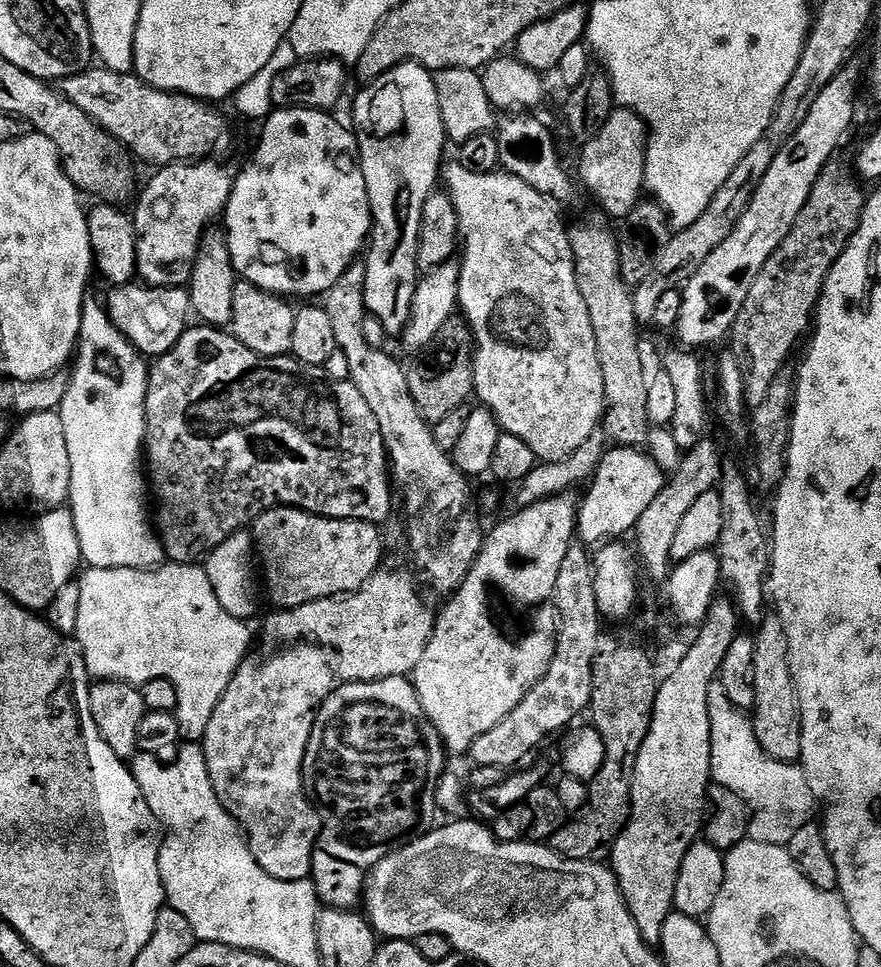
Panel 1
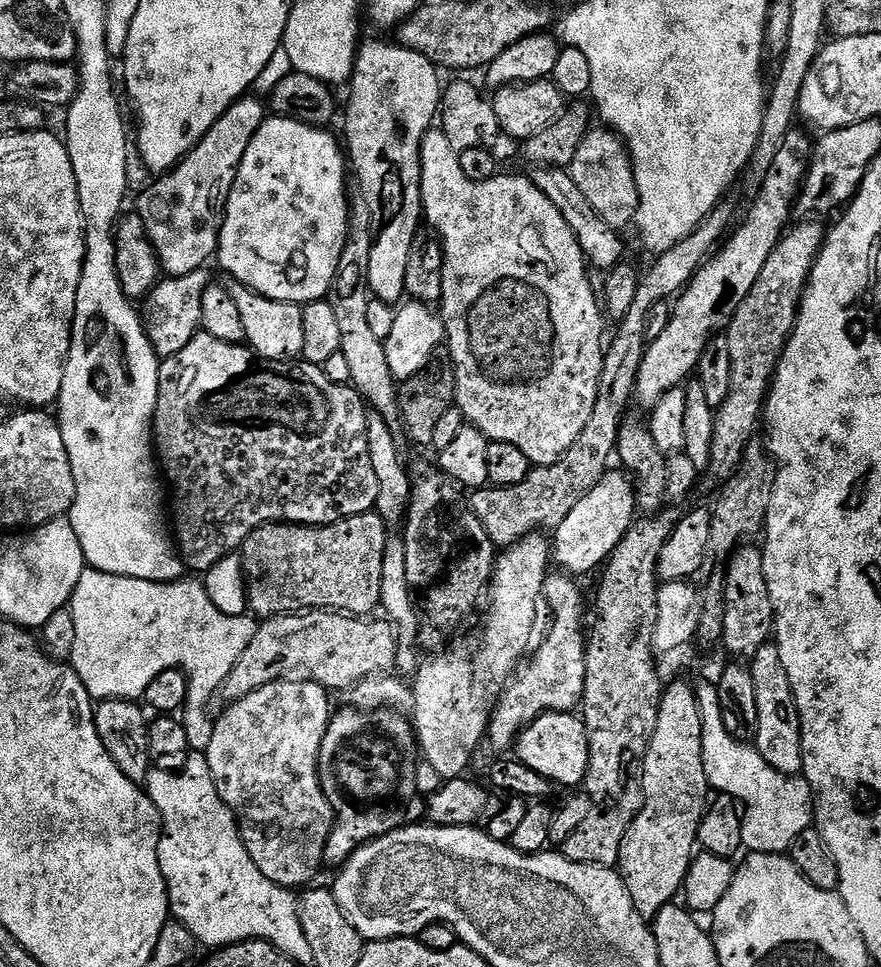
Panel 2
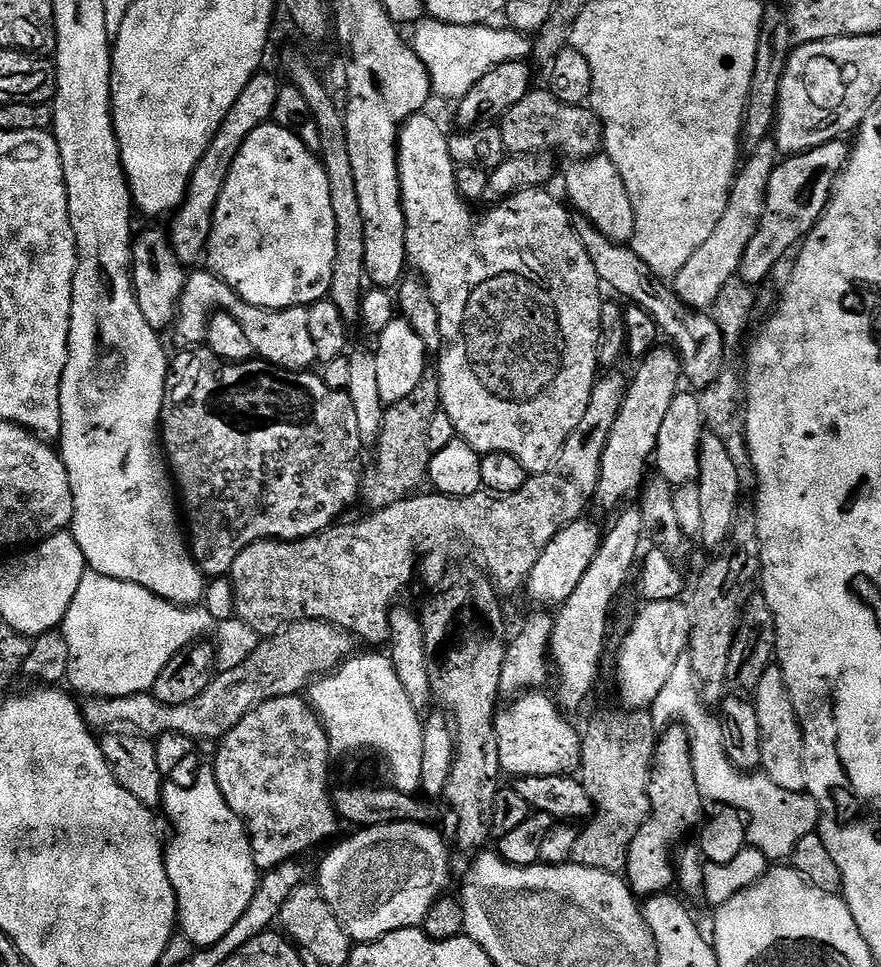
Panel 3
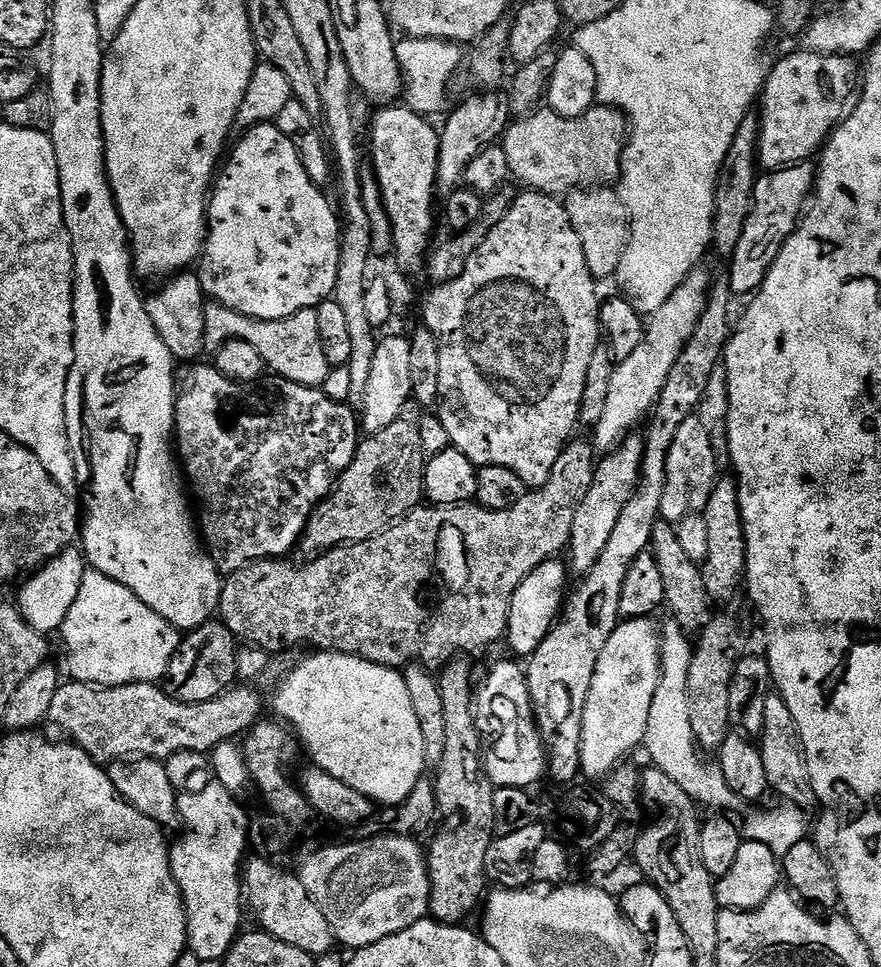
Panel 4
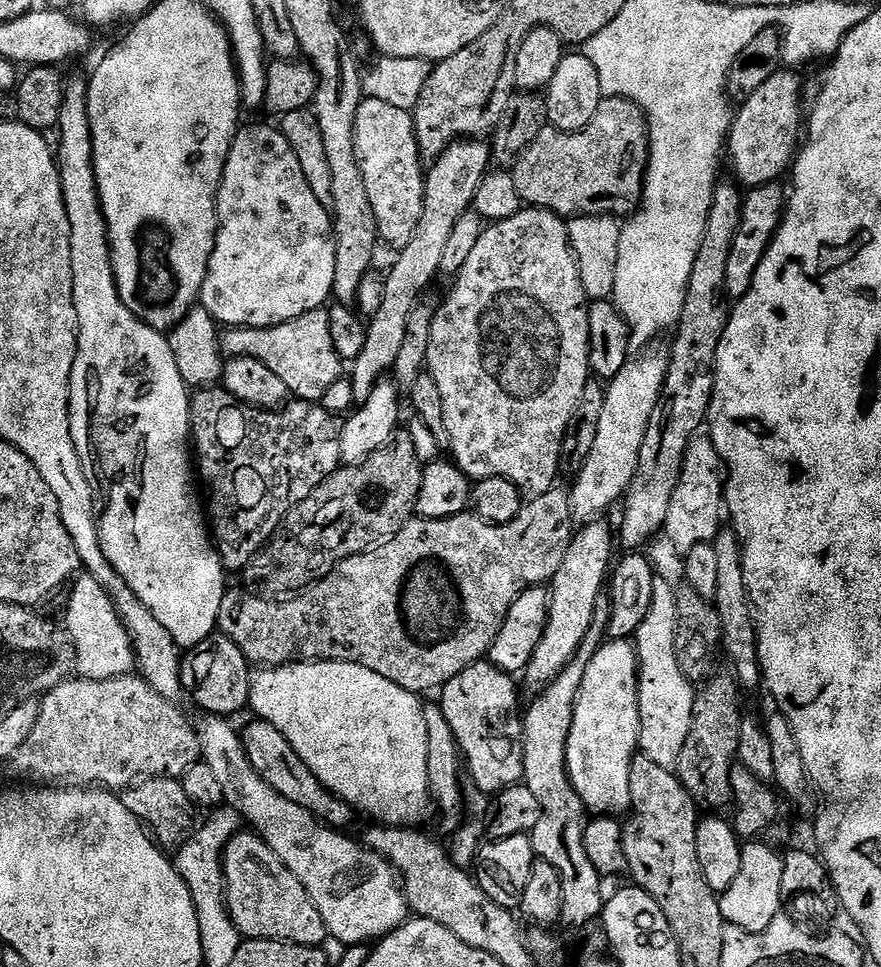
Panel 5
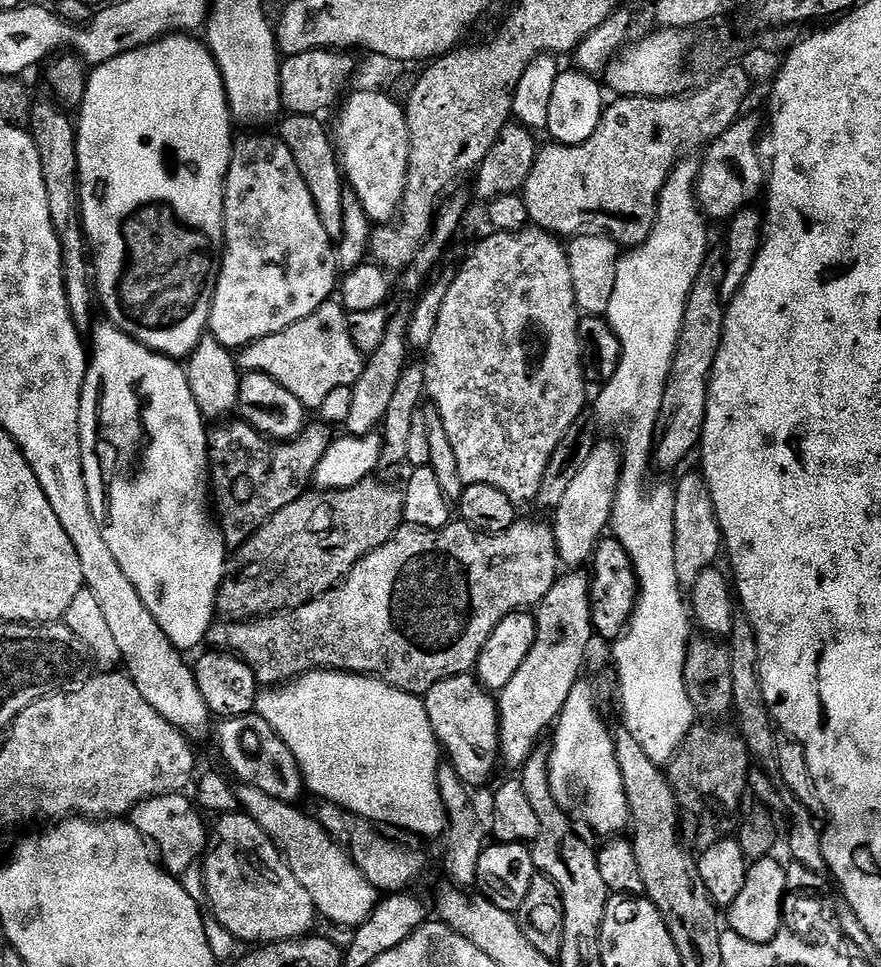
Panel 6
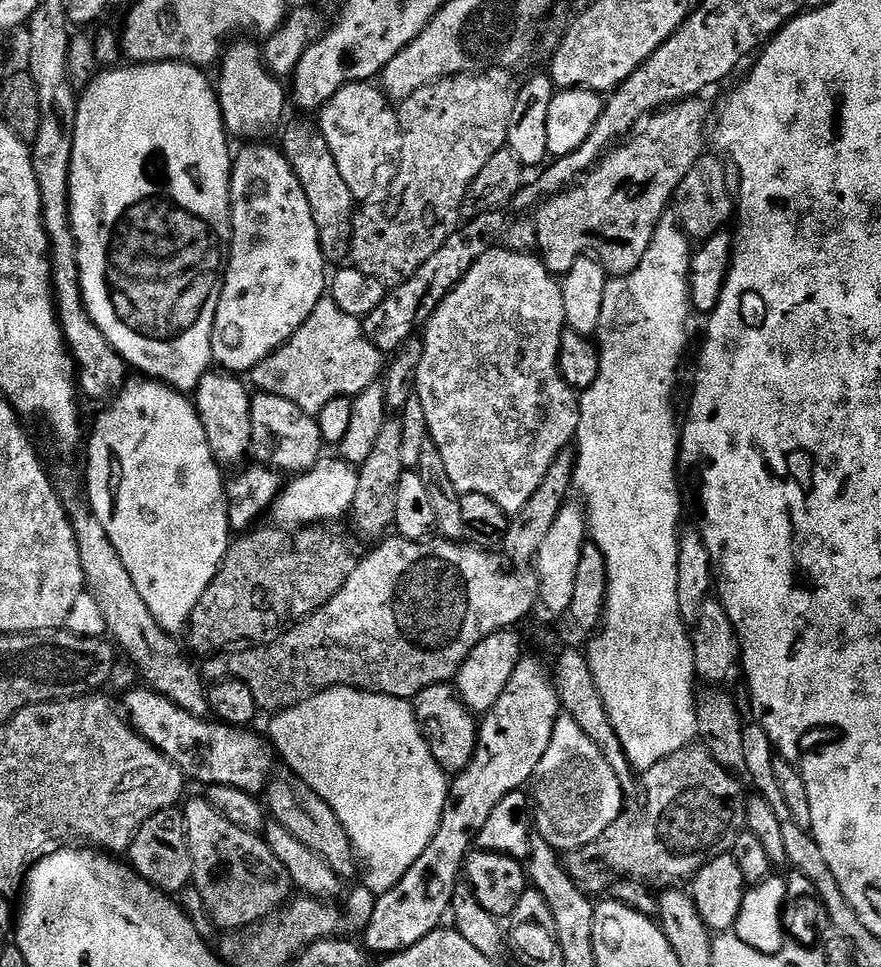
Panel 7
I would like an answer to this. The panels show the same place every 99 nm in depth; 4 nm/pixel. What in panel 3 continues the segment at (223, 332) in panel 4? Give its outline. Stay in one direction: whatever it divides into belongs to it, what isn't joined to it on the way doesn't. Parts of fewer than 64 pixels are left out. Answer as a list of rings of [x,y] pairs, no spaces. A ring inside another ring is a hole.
[[[211,270],[193,271],[188,277],[180,305],[176,311],[174,333],[176,340],[184,350],[196,350],[204,344],[204,335],[208,330],[208,320],[216,312],[230,314],[246,330],[254,345],[256,356],[272,364],[275,368],[284,368],[287,372],[303,372],[317,363],[314,354],[314,342],[310,338],[310,314],[307,307],[299,308],[259,308],[250,306],[224,280],[220,280]]]

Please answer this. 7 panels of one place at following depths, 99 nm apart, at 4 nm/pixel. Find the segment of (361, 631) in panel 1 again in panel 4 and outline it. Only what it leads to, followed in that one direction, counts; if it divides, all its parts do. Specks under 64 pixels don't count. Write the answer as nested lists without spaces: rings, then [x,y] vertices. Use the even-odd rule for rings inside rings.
[[[79,682],[61,683],[58,694],[54,694],[54,703],[50,705],[47,718],[49,725],[61,728],[67,739],[76,744],[86,754],[90,754],[97,762],[111,762],[113,760],[127,760],[129,758],[151,758],[165,761],[169,756],[178,754],[182,750],[194,750],[205,754],[211,753],[213,748],[243,737],[261,719],[260,711],[266,708],[266,700],[255,692],[255,687],[233,686],[223,692],[218,698],[210,698],[210,702],[178,702],[170,698],[163,687],[156,684],[127,684],[113,688],[97,687],[94,684]]]

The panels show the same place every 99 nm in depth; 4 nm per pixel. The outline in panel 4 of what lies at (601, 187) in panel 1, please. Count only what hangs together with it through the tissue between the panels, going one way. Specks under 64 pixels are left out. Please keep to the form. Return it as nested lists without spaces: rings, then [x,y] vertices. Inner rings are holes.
[[[611,187],[577,190],[563,197],[562,203],[578,238],[582,238],[586,266],[590,266],[592,277],[598,282],[604,282],[611,276],[613,279],[619,273],[622,257],[632,237],[632,220],[628,216],[628,208],[620,200],[619,191]]]

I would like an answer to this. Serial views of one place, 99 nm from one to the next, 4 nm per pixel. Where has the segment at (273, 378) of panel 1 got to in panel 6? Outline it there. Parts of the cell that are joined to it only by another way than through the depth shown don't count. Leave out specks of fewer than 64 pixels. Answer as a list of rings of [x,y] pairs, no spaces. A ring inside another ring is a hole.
[[[323,422],[309,423],[299,436],[283,442],[273,442],[261,436],[249,424],[235,423],[228,424],[225,428],[213,427],[208,433],[210,496],[215,501],[220,531],[223,532],[225,545],[228,546],[246,543],[271,516],[278,514],[278,510],[290,506],[290,502],[309,491],[310,485],[316,479],[318,462],[322,462],[322,454],[326,454],[334,439],[333,429]]]

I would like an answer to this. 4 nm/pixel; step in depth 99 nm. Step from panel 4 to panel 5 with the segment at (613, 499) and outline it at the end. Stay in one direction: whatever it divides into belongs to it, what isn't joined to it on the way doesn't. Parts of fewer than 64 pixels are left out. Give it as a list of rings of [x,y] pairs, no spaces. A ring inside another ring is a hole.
[[[604,518],[594,520],[573,535],[570,550],[566,550],[566,558],[562,558],[562,566],[558,566],[558,574],[554,574],[550,582],[546,630],[542,634],[542,642],[538,642],[528,667],[522,673],[523,687],[528,687],[529,693],[541,692],[551,680],[562,674],[564,667],[576,656],[594,622],[596,604],[602,599],[603,592],[600,591],[603,588],[605,591],[614,564],[614,528],[606,521]]]

